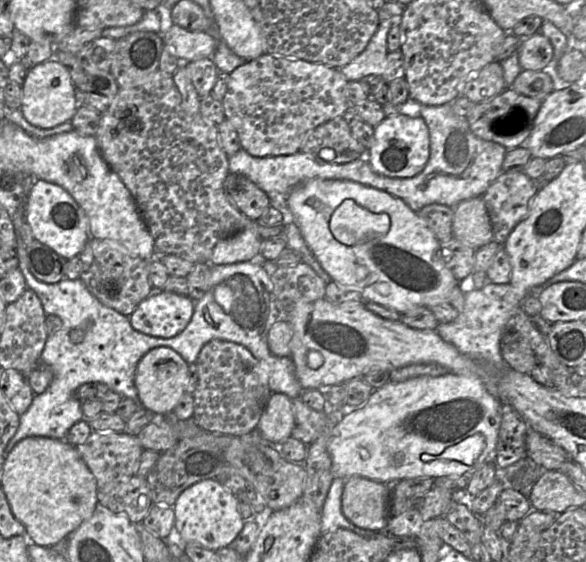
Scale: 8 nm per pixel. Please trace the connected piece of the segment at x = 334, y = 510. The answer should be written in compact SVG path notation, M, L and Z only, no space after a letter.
M334 477L323 508L321 510L320 533L324 534L338 528L347 529L363 537L372 537L378 532L361 529L351 523L342 513L342 493L346 479Z

